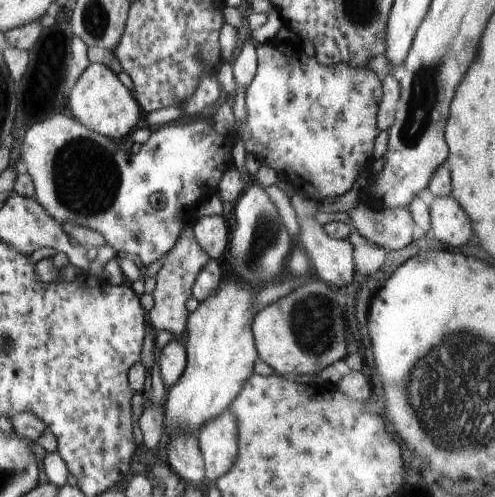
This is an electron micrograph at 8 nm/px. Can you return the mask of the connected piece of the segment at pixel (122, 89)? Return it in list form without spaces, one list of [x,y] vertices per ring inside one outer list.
[[[90,63],[76,81],[68,97],[70,112],[88,130],[118,140],[130,136],[140,120],[140,105],[133,91],[127,89],[105,64]]]

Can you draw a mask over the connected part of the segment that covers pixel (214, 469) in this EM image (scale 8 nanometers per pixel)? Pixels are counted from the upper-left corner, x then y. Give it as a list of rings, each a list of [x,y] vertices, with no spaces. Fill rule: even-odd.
[[[224,409],[214,418],[209,418],[197,435],[205,462],[205,478],[218,480],[233,467],[238,456],[235,414],[230,409]]]

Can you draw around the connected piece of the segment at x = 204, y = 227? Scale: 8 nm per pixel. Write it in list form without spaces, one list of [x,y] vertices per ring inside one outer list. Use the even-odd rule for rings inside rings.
[[[222,215],[200,217],[192,227],[198,244],[209,257],[225,258],[229,248],[230,234]]]

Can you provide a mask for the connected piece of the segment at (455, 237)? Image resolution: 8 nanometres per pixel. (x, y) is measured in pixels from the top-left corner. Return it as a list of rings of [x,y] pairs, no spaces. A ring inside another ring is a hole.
[[[435,198],[429,206],[431,230],[429,235],[442,244],[458,248],[474,236],[470,220],[455,198]]]

